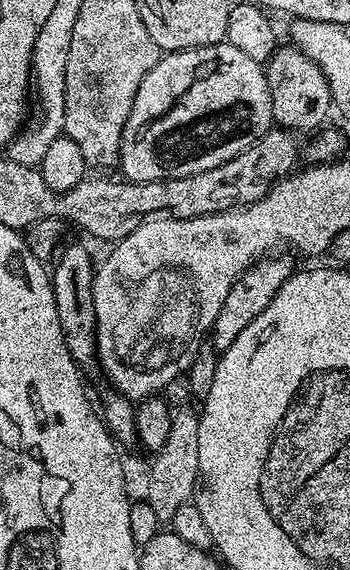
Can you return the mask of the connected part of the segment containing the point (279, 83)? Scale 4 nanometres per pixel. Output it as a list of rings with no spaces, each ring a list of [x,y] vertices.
[[[278,47],[270,56],[270,60],[265,62],[264,68],[268,91],[272,95],[275,126],[297,131],[299,134],[309,134],[311,131],[321,130],[327,124],[326,116],[332,113],[328,79],[322,68],[312,59],[308,59],[308,55],[293,47]]]

